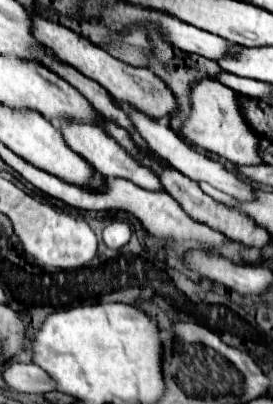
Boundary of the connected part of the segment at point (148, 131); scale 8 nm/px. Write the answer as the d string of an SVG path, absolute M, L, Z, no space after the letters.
M118 103L118 105L126 111L128 119L132 121L132 127L134 127L134 129L140 133L140 137L146 141L148 149L150 149L154 155L158 155L162 161L166 161L168 165L172 165L174 169L178 169L180 173L184 173L184 175L190 177L192 181L198 181L198 183L200 183L200 181L206 181L206 183L210 183L212 187L216 187L216 189L220 189L220 191L224 191L224 193L228 193L228 195L232 195L232 197L236 197L236 199L250 199L250 197L252 197L252 185L244 183L236 173L228 171L228 169L222 167L220 163L208 159L206 155L196 153L196 151L194 151L180 135L176 135L168 125L162 125L162 121L156 121L156 119L148 117L146 113L142 113L142 111L138 111L138 109L130 107L130 105L124 105L124 103Z

